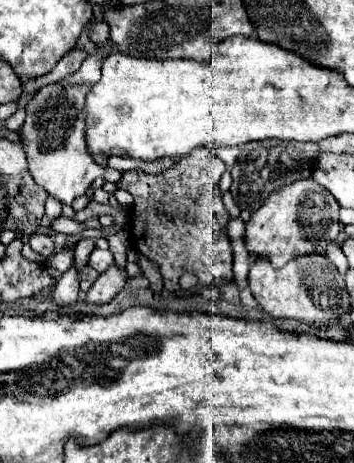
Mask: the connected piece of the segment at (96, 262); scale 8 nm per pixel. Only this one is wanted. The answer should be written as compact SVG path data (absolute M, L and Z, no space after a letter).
M93 249L93 253L89 255L89 265L95 269L95 271L99 271L99 273L103 273L109 265L113 265L115 261L113 261L113 255L111 255L111 251L103 251L103 249Z

